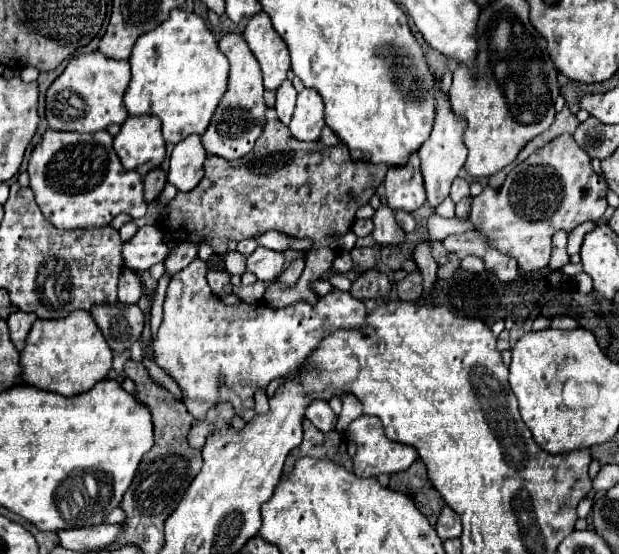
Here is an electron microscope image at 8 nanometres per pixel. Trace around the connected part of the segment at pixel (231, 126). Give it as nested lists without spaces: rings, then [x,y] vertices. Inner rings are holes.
[[[224,34],[218,42],[220,52],[230,60],[230,76],[228,76],[228,90],[224,92],[206,132],[202,134],[202,144],[208,154],[222,156],[226,160],[240,158],[248,154],[262,134],[262,128],[266,124],[264,112],[264,86],[260,64],[254,58],[254,54],[248,50],[248,44],[238,34]]]

